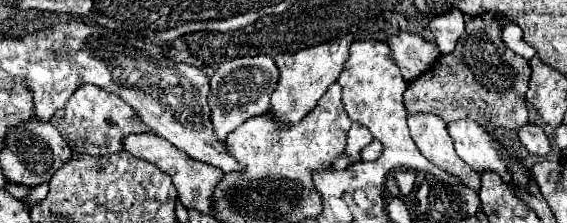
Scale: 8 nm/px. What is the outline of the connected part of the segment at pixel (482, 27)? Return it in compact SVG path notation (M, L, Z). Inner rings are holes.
M474 17L470 23L466 23L466 31L458 41L458 47L436 59L436 63L420 75L418 79L410 81L406 93L404 93L404 105L408 115L418 115L418 113L434 113L438 115L444 123L452 123L458 119L474 119L480 125L488 121L484 127L486 129L512 129L518 131L528 123L528 103L526 103L526 91L528 91L528 81L530 81L530 67L528 61L508 47L504 47L500 39L500 25L498 21L484 21L482 17Z

